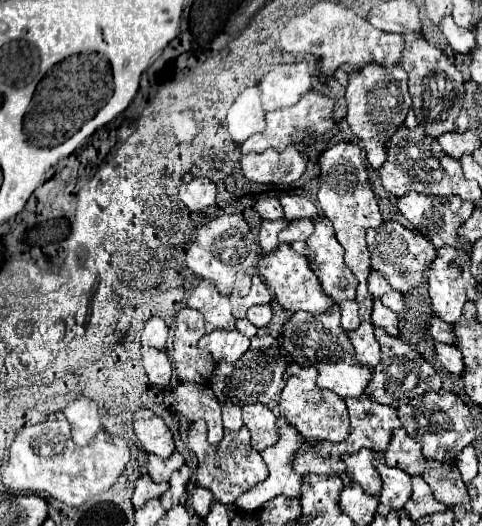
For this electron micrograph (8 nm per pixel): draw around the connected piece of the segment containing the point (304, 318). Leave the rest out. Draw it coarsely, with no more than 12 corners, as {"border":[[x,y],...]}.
{"border":[[337,304],[295,312],[283,348],[319,370],[319,386],[365,396],[373,370],[357,362]]}

